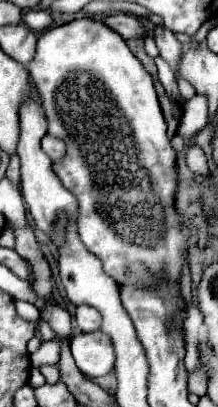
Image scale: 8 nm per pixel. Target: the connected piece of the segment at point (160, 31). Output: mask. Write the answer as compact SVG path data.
M155 26L155 32L153 32L153 38L159 46L159 52L161 56L169 62L169 66L173 70L177 70L179 66L179 60L181 60L181 52L183 52L183 44L177 40L177 36L167 30L165 26Z

